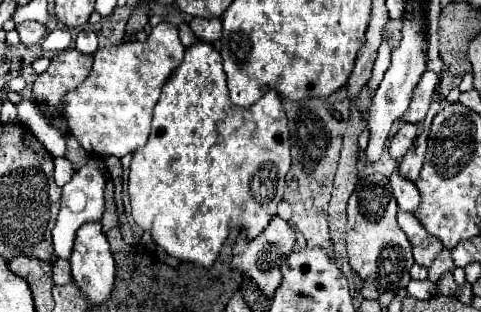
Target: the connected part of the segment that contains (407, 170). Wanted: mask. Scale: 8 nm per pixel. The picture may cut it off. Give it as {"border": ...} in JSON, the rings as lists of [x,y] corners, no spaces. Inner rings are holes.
{"border":[[[420,133],[412,145],[412,149],[398,161],[398,171],[404,175],[408,181],[416,181],[422,165],[424,165],[424,153],[426,153],[426,133]]]}

